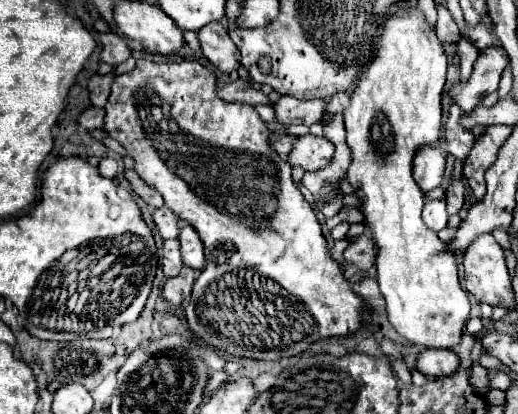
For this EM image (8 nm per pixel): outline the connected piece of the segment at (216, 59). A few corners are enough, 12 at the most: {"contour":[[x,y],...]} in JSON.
{"contour":[[210,22],[196,34],[202,54],[230,74],[240,66],[228,30]]}

